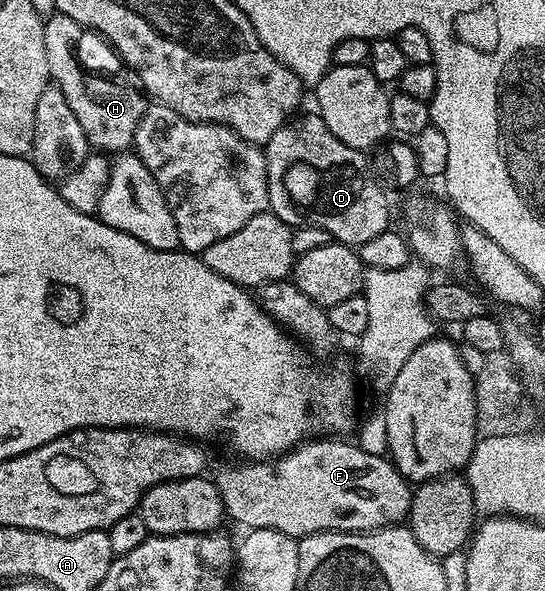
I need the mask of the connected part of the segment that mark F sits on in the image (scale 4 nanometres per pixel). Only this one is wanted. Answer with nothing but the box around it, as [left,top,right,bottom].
[215,439,413,537]

